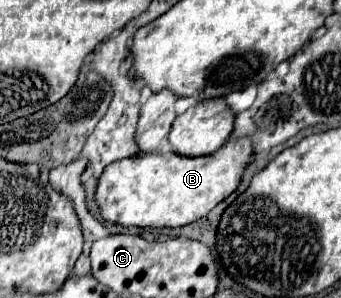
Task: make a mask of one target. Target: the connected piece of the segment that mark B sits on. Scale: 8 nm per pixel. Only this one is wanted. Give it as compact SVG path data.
M248 139L226 141L218 151L204 157L182 157L172 151L134 155L114 161L96 183L94 199L104 199L100 213L108 223L124 227L184 227L204 219L240 183L252 157Z

